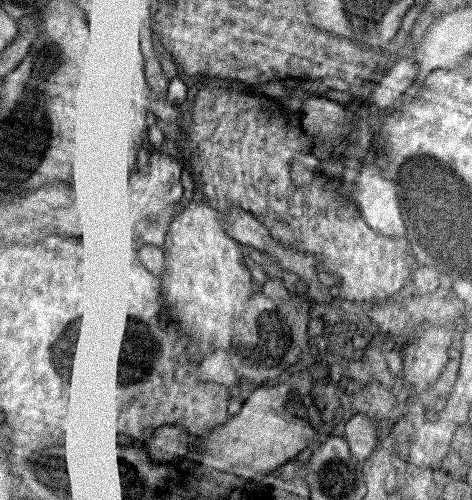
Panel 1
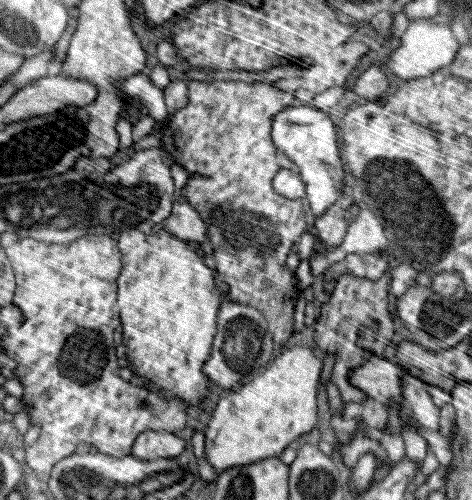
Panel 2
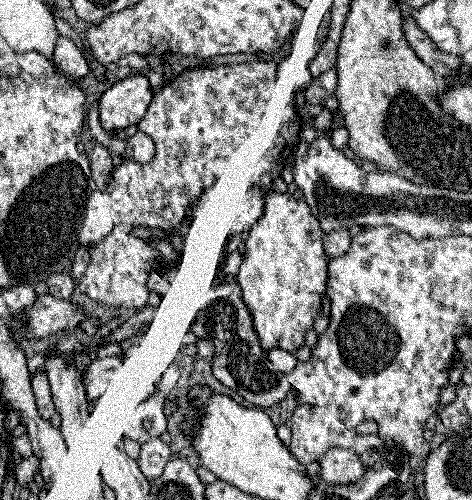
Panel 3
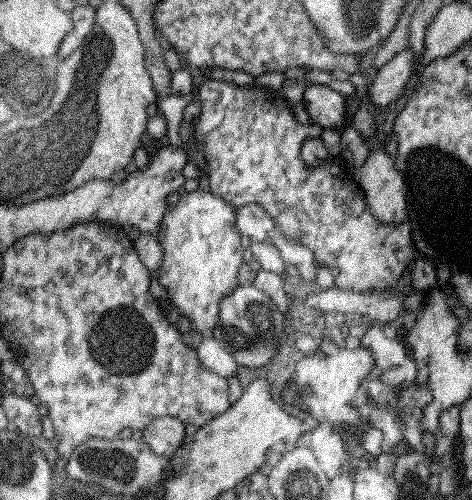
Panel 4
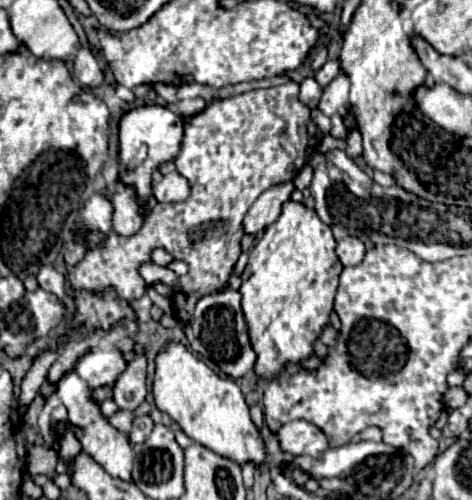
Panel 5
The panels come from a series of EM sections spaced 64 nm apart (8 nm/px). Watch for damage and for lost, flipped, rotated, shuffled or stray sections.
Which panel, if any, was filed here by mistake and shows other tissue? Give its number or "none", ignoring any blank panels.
none

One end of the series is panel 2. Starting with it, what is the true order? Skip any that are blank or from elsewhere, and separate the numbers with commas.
2, 5, 3, 1, 4

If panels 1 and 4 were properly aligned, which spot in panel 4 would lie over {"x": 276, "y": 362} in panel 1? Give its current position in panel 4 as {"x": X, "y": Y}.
{"x": 270, "y": 353}

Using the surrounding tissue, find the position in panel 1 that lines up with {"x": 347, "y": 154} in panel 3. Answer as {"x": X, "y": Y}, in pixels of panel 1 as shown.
{"x": 135, "y": 167}

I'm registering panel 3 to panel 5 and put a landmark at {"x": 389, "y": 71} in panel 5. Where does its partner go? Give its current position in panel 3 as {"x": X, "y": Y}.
{"x": 390, "y": 65}

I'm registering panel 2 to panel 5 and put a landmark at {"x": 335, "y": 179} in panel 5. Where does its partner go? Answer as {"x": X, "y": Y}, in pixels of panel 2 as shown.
{"x": 149, "y": 180}

